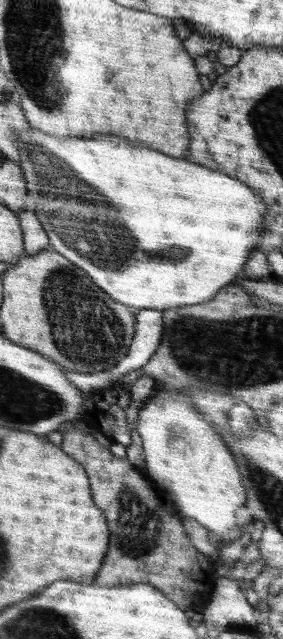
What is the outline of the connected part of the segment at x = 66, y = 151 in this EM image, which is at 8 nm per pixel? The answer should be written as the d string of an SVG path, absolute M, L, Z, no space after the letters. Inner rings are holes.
M29 125L29 129L17 133L17 146L21 157L21 171L27 183L27 195L29 199L36 203L34 212L49 237L50 249L57 251L68 261L81 267L91 277L91 280L102 287L113 300L120 301L120 304L126 305L133 311L140 309L162 311L200 304L212 299L220 289L240 279L243 271L242 267L246 265L250 254L257 245L260 246L260 228L265 222L265 215L267 214L267 205L264 198L256 190L249 188L248 184L232 179L232 177L220 171L208 169L187 159L168 157L168 155L158 153L154 149L128 143L126 139L116 137L116 135L98 135L98 137L92 137L92 139L58 138ZM170 251L178 251L182 255L178 255L178 259L172 259L172 257L166 255Z

